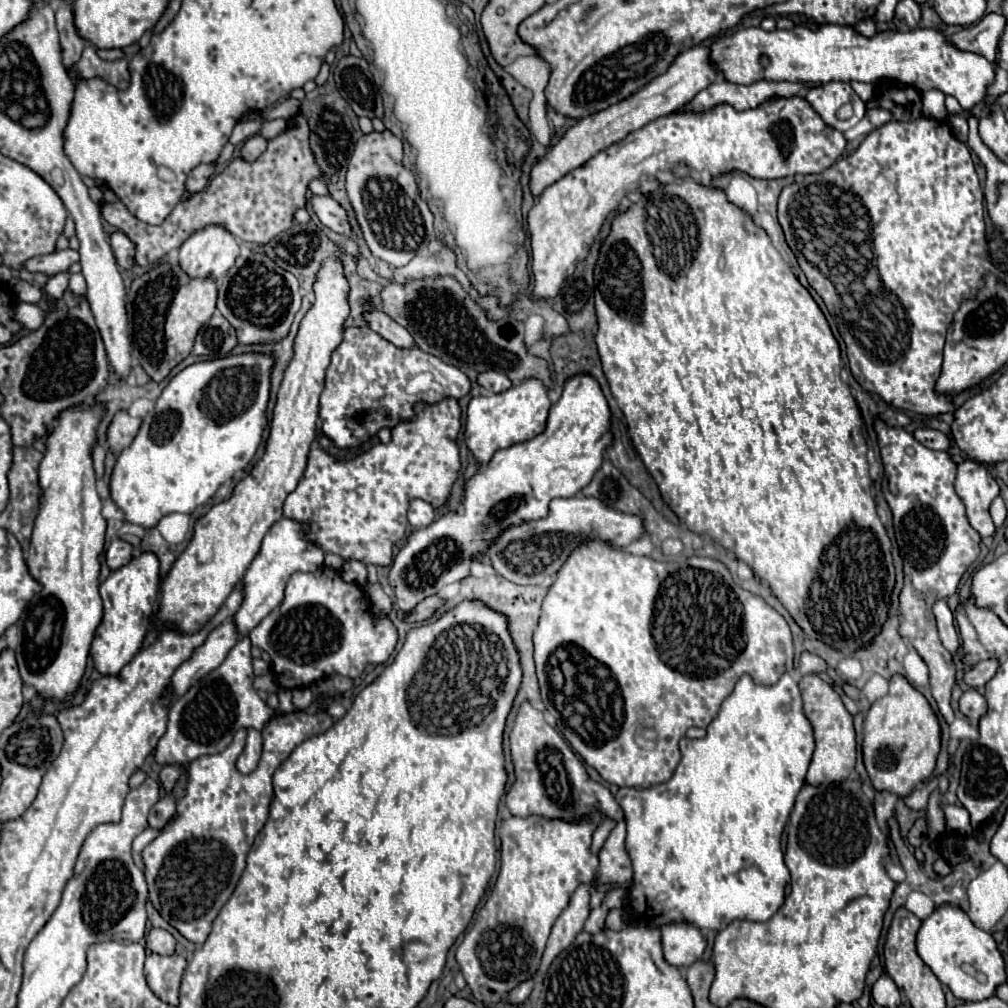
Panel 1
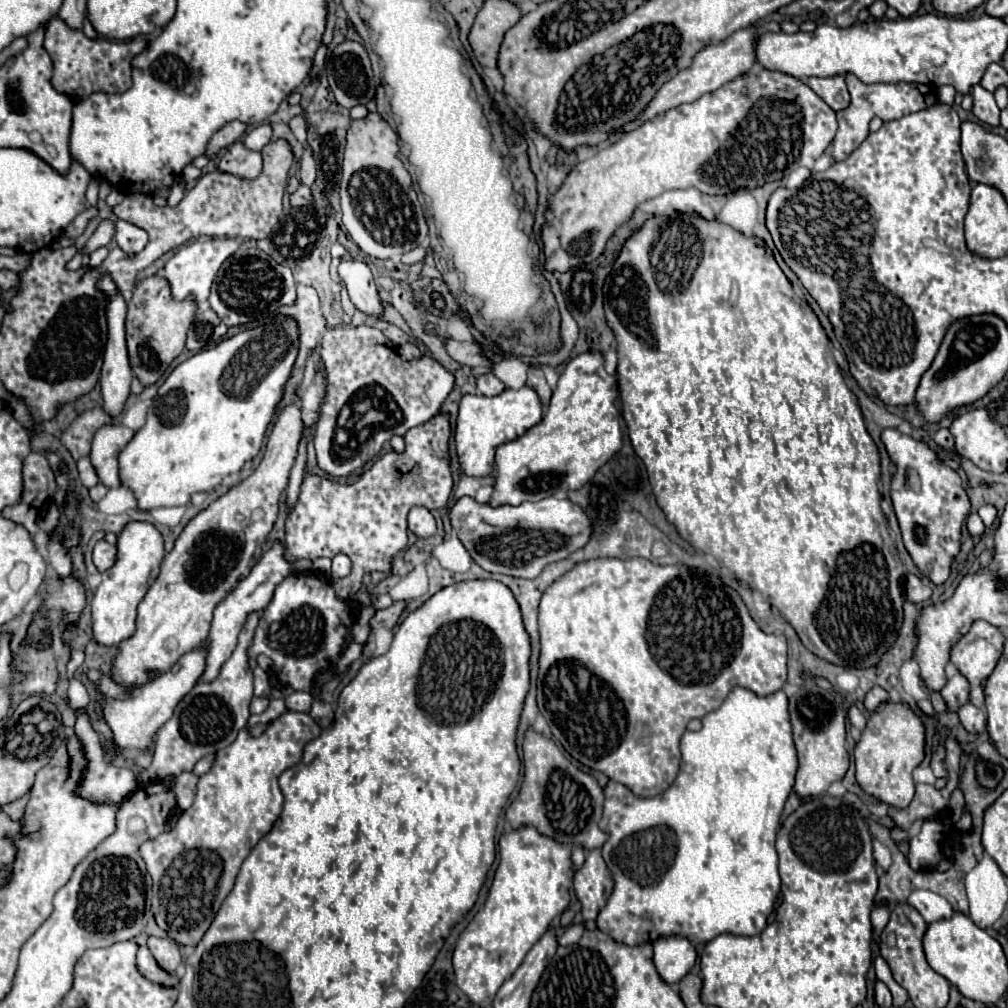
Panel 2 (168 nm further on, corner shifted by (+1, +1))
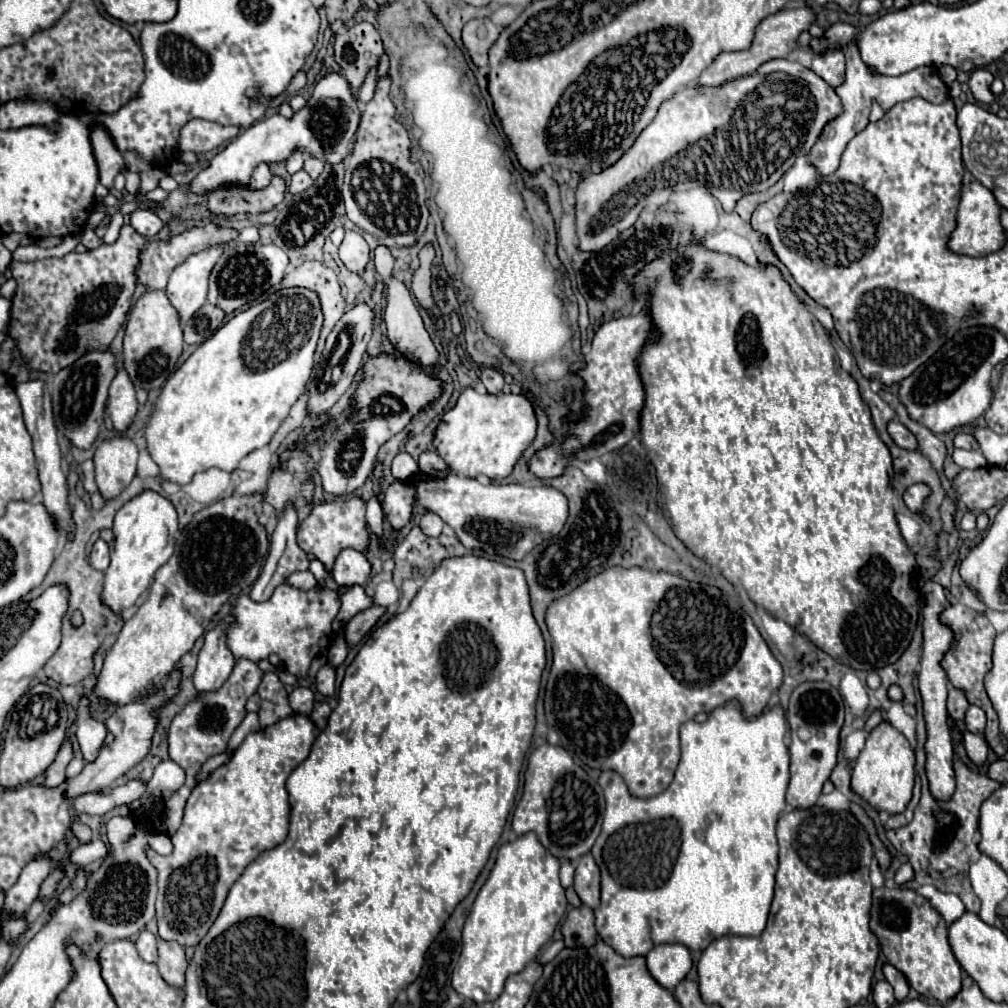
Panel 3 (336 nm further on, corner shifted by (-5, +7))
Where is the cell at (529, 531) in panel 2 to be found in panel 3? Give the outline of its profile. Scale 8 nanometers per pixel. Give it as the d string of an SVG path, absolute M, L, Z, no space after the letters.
M419 474L415 484L415 502L427 512L439 514L469 550L481 550L487 556L505 556L521 560L535 544L549 540L567 522L567 498L551 486L521 484L479 484L473 478L457 474L431 476Z

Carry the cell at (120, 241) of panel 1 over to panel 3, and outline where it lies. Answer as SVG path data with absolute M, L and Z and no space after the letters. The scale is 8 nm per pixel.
M137 208L133 214L131 214L131 226L145 238L155 238L159 234L159 230L163 228L163 220L151 212L151 210L145 210L145 208Z

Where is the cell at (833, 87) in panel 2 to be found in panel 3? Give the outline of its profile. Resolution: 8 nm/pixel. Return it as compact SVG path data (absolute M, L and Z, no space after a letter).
M829 48L825 52L815 54L811 70L819 74L829 86L839 86L843 84L843 72L845 72L845 58L843 50L839 48Z

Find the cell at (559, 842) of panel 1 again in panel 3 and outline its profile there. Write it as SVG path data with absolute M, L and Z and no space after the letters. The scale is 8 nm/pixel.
M529 832L515 842L503 844L465 920L463 950L451 974L453 990L477 1004L495 1002L505 988L505 980L521 972L551 940L565 910L567 900L559 884L559 860L539 844L537 836Z

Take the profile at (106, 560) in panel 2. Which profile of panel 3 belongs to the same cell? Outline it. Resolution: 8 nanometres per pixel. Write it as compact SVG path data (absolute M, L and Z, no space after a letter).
M101 538L93 544L93 550L89 554L89 562L95 570L107 570L107 566L109 566L109 546Z

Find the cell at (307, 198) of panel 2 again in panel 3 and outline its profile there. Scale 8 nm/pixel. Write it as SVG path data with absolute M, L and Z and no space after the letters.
M299 170L299 172L295 172L295 174L291 176L289 192L291 192L291 194L301 194L301 192L305 192L311 184L313 184L311 176L309 176L305 170Z

